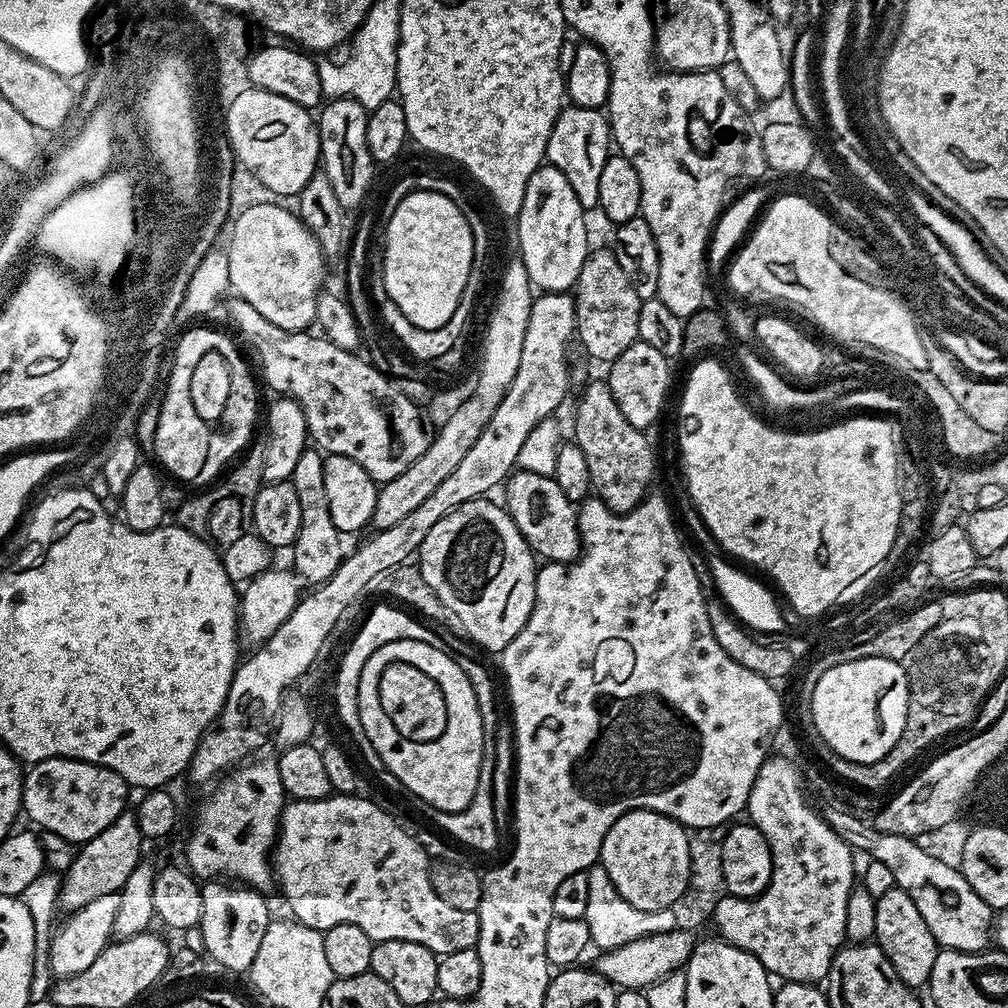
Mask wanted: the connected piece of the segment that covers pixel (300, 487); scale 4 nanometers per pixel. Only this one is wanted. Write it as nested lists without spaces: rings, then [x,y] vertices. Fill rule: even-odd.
[[[304,451],[302,458],[298,458],[298,463],[294,466],[294,474],[290,481],[298,493],[298,503],[302,510],[302,526],[298,530],[296,543],[290,549],[290,555],[296,559],[294,571],[297,577],[304,582],[309,580],[312,586],[319,586],[330,579],[346,555],[346,548],[340,545],[342,533],[334,526],[334,518],[330,518],[324,461],[325,457],[319,451]]]

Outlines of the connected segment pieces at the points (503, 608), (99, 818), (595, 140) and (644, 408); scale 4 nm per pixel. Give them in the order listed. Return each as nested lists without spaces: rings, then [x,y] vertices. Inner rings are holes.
[[[488,498],[466,502],[439,520],[422,542],[418,567],[430,590],[434,590],[434,594],[438,594],[438,598],[442,598],[444,605],[456,615],[460,628],[468,631],[474,643],[489,648],[493,654],[503,652],[518,630],[526,626],[536,605],[537,557],[507,511],[492,505]]]
[[[61,756],[31,765],[23,778],[23,815],[28,815],[37,829],[58,834],[77,846],[102,834],[106,826],[115,822],[126,810],[124,803],[130,793],[130,785],[114,770]]]
[[[561,107],[560,117],[556,119],[550,130],[544,155],[551,167],[566,174],[570,190],[574,190],[578,202],[586,210],[595,209],[598,205],[598,181],[602,178],[602,166],[606,166],[613,144],[610,121],[601,109]]]
[[[637,339],[636,343],[626,349],[623,354],[607,365],[606,383],[610,386],[610,394],[614,394],[614,402],[618,402],[618,410],[626,417],[630,426],[641,430],[651,429],[651,424],[660,416],[664,408],[664,399],[668,396],[668,383],[672,380],[670,361],[654,346],[646,346],[646,342]]]

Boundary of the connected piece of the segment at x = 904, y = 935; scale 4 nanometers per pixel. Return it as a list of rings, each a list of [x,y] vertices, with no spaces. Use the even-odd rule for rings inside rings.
[[[891,888],[886,894],[878,897],[874,940],[886,954],[886,958],[890,958],[890,966],[894,966],[898,978],[902,978],[908,988],[920,990],[927,985],[930,970],[934,970],[938,945],[914,902],[900,888]]]

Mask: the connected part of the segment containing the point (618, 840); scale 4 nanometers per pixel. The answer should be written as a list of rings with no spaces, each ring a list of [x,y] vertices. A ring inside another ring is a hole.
[[[639,808],[628,812],[606,834],[600,847],[599,863],[603,864],[610,882],[630,906],[657,912],[672,908],[685,899],[691,878],[688,832],[683,824],[661,812]]]

